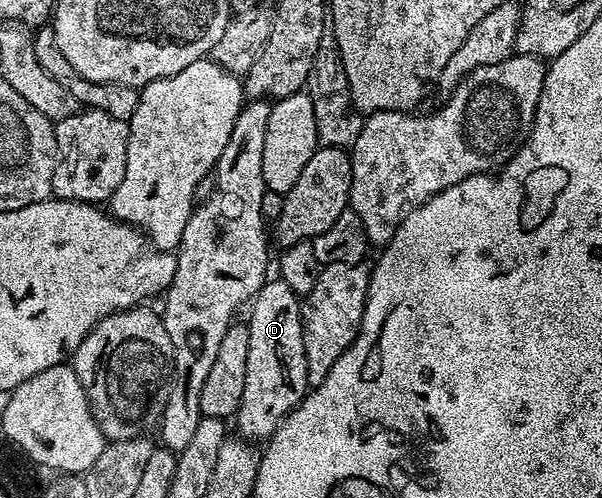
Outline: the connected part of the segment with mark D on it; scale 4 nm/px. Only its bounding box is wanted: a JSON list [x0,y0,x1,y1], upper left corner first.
[236,277,308,441]

